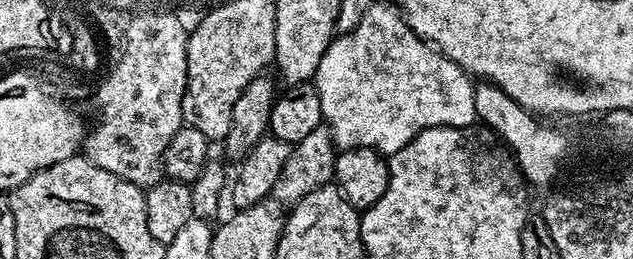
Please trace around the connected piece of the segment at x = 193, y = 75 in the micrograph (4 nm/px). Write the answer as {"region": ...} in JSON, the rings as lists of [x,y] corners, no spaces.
{"region":[[[190,33],[187,35],[187,48],[185,51],[185,67],[187,70],[187,87],[185,88],[185,96],[183,97],[183,120],[186,125],[192,126],[205,135],[208,140],[226,139],[229,128],[231,127],[231,117],[233,116],[233,104],[237,104],[237,96],[241,96],[241,92],[245,92],[245,84],[249,84],[254,78],[260,77],[257,72],[257,66],[251,60],[251,52],[249,52],[249,38],[241,34],[237,34],[235,38],[231,36],[197,36],[194,38]]]}

